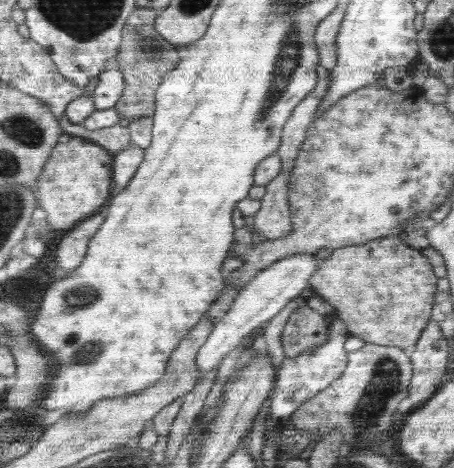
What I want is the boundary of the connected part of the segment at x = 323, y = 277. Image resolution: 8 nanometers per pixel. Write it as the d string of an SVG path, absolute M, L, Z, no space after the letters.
M399 235L335 249L328 259L318 264L314 274L308 278L313 294L320 295L335 308L349 335L355 335L365 343L401 347L403 350L413 349L429 326L436 281L438 279L432 271L430 258L422 255L418 249L408 247Z

